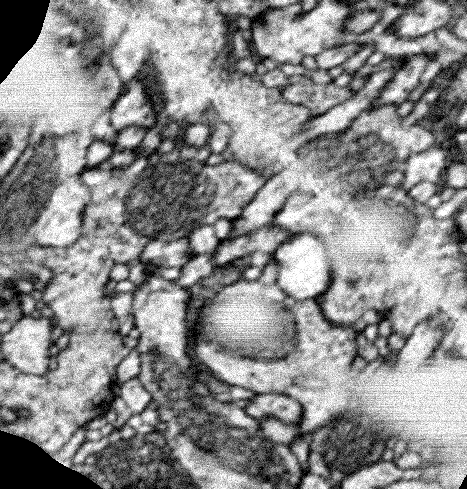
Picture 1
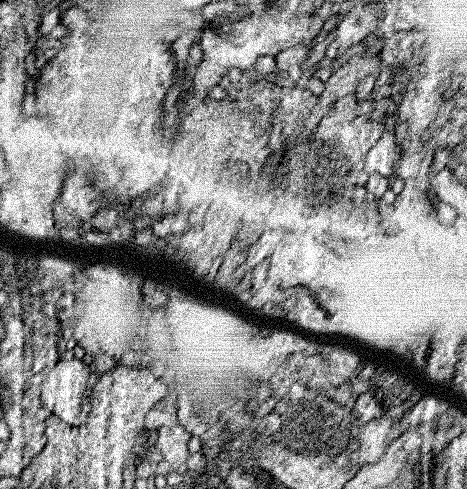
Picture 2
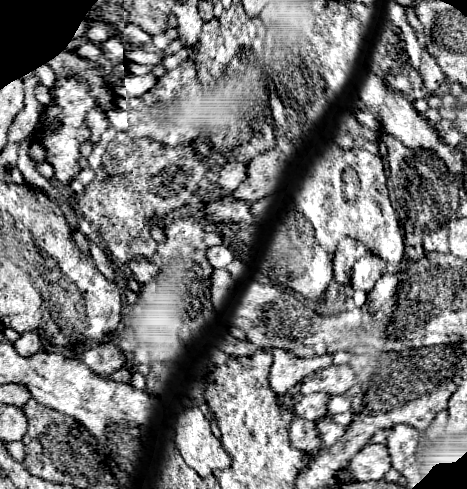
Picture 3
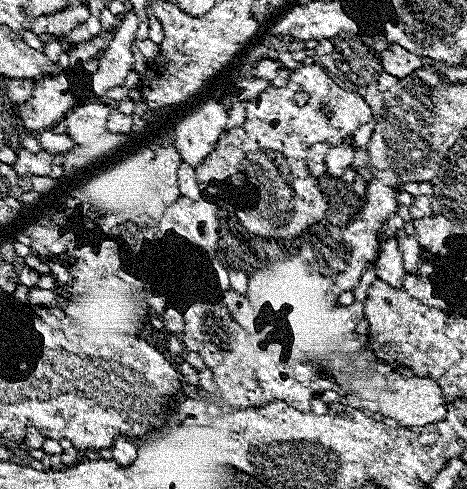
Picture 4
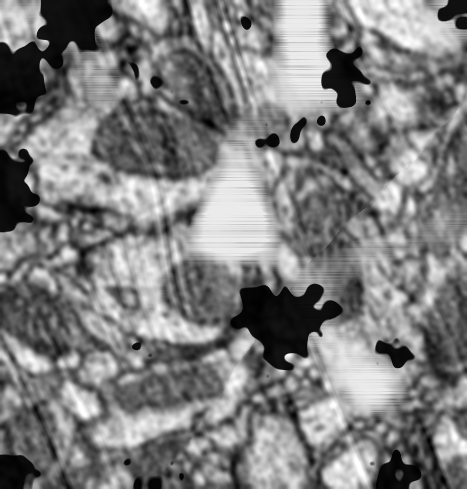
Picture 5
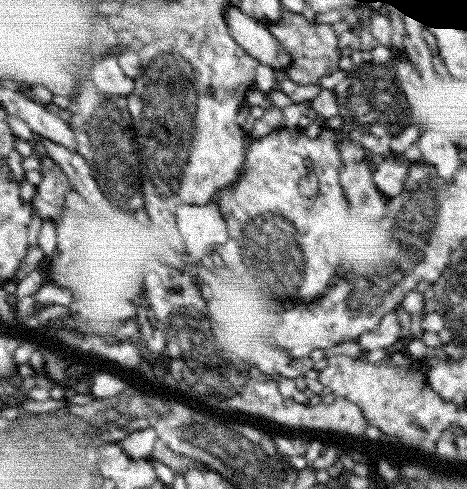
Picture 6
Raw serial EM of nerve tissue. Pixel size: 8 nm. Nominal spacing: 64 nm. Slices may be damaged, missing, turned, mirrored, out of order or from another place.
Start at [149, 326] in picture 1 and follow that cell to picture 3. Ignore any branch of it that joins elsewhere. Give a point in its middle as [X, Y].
[436, 305]

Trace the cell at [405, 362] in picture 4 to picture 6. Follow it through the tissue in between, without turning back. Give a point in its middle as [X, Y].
[387, 395]

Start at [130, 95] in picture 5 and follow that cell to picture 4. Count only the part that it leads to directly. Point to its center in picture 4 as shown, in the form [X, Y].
[120, 124]

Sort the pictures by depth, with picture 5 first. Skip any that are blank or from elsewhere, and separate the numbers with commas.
5, 6, 1, 2, 3, 4

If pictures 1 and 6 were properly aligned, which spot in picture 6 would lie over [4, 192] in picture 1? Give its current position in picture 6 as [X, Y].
[240, 477]

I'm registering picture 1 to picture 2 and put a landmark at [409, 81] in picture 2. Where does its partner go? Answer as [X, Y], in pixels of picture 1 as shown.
[463, 91]

